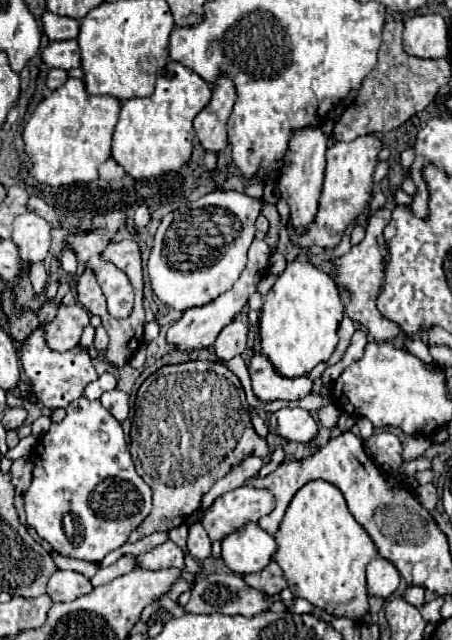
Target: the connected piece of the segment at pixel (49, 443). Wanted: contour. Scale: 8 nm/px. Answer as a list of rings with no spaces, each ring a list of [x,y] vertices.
[[[79,397],[65,407],[65,419],[51,423],[51,429],[39,439],[33,455],[33,479],[25,493],[27,523],[65,557],[101,563],[103,557],[121,547],[131,531],[151,511],[151,487],[137,475],[129,445],[125,441],[121,423],[99,403]]]

